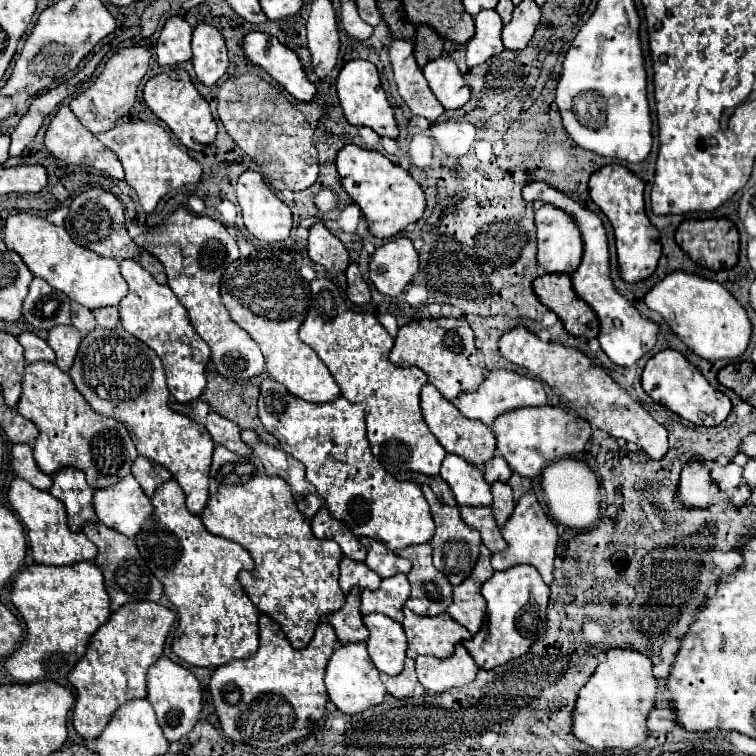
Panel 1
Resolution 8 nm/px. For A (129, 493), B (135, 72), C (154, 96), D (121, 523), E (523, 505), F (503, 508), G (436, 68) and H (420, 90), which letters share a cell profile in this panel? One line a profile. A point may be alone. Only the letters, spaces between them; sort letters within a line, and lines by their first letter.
A D
B
C
E
F
G
H

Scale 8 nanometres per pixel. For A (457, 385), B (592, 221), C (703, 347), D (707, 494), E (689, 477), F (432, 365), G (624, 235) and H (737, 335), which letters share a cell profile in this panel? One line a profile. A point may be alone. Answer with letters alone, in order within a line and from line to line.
A F
B
C H
D E
G

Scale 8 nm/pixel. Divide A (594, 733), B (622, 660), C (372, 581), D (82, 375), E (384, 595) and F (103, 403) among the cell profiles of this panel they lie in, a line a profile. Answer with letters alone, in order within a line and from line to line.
A B
C
D F
E

